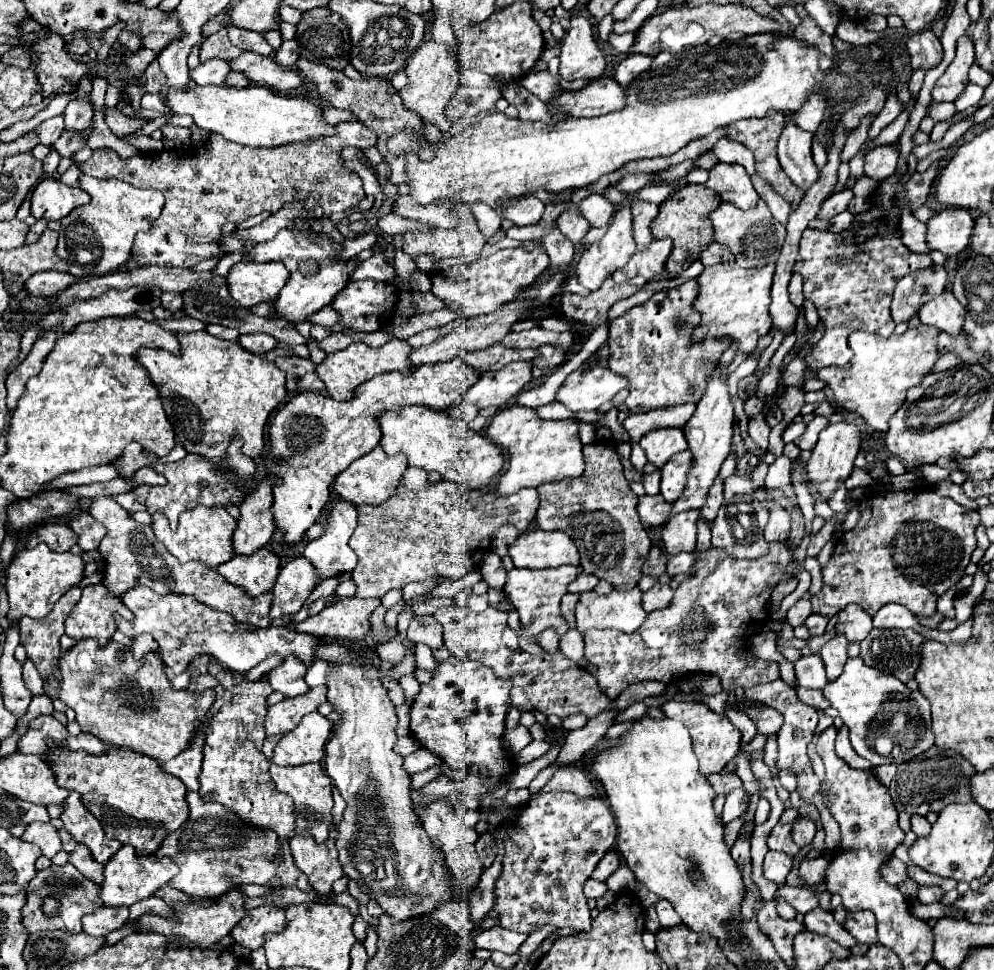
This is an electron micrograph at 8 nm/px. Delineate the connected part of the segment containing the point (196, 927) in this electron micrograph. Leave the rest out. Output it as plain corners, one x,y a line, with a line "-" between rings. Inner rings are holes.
231,889
225,895
221,895
221,899
217,903
213,903
209,907
199,907
199,905
193,905
193,903
189,903
189,905
183,905
183,903
175,905
179,921
167,921
163,917
145,915
145,917
141,917
137,921
137,925
139,925
139,931
145,931
145,933
153,931
153,933
165,935
177,947
185,947
187,943
195,943
197,947
205,949
205,947
209,947
213,943
219,943
225,935
229,935
231,929
247,915
247,911
243,909
243,903
245,903
243,893
239,889

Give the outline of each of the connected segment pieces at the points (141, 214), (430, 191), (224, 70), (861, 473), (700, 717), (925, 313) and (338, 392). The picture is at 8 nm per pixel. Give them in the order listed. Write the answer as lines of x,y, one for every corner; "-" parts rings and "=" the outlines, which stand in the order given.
81,175
79,187
91,195
91,203
71,211
71,215
61,221
55,251
63,261
83,267
87,275
107,275
129,261
135,235
141,229
149,229
151,221
159,219
163,195
155,189
135,189
117,179
101,181
89,175
=
759,33
759,35
751,35
751,37
741,37
741,39
727,39
715,47
705,47
705,49
689,49
685,53
659,53
657,57
653,57
653,63
647,71
643,71
643,75
639,75
639,79
635,79
635,83
627,85
625,89
625,107
621,111
615,113
607,113
601,117
593,117
593,119
557,119
553,125
543,123
543,121
521,121
521,119
509,119
503,113
491,113
485,115
475,127
465,127
463,131
459,131
455,137
445,137
437,143
433,143
435,149
435,157
431,161
423,161
417,153
407,153
405,155
405,173
407,173
407,185
409,185
409,195
415,199
415,203
419,205
429,205
437,199
445,199
451,203
485,203
493,209
497,209
503,201
507,199
515,199
525,195
525,191
535,191
539,187
543,187
549,193
559,193
565,189
579,189
579,187
587,187
589,183
595,183
599,177
623,167
625,163
633,161
633,159
643,159
643,157
661,157
661,155
673,155
677,153
681,147
685,147
687,143
715,131
717,127
723,127
731,121
739,121
739,119
749,119
749,117
763,117
769,109
777,109
777,111
797,111
807,97
817,89
817,83
813,79
813,73
817,71
817,61
819,61
819,51
815,47
807,47
803,43
799,43
793,37
783,37
783,39
771,39
767,33
=
211,59
201,63
197,69
189,71
189,77
197,85
221,85
229,73
229,63
223,59
=
853,469
853,476
850,475
844,482
845,487
851,491
855,487
867,487
871,483
871,477
869,477
869,471
867,469
=
667,701
667,703
661,705
661,711
667,717
679,719
687,725
687,729
691,733
691,739
693,739
693,751
699,759
699,771
703,775
721,773
723,767
737,755
737,751
741,747
741,731
725,715
713,713
703,703
689,703
689,701
=
943,293
921,307
919,319
923,325
937,327
947,335
959,335
963,331
965,307
953,297
953,293
=
391,339
385,345
381,345
379,349
371,349
365,343
351,343
347,349
327,355
327,359
321,365
317,365
317,375
325,383
329,397
333,397
335,401
349,401
349,399
353,399
355,389
361,383
373,379
375,375
391,373
391,371
399,371
399,373
407,375
413,369
411,363
407,363
411,351
413,351
413,347
407,341
399,341
399,339

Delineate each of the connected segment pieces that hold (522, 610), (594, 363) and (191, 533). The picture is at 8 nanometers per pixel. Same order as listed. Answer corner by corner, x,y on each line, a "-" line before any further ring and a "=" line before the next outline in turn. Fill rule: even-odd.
557,567
557,569
511,569
507,573
505,595
515,605
517,613
521,615
521,637
539,643
539,633
545,629
555,629
557,635
563,635
569,627
567,621
559,613
561,597
567,593
567,585
579,575
577,567
=
591,355
585,367
587,371
573,371
557,391
557,401
571,411
595,411
627,387
627,379
601,367
597,355
=
195,507
191,511
185,511
179,517
177,531
169,529
169,523
163,517
163,513
153,515
155,537
159,539
159,543
163,543
167,547
167,551
171,555
175,555
179,559
179,563
201,561
203,565
207,565
211,569
219,567
221,563
227,563
235,555
235,551
231,547
231,535
233,535
235,527
237,527
237,521
223,507

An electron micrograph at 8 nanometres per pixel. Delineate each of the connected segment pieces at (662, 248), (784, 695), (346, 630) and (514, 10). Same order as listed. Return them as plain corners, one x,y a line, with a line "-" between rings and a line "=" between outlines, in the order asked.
655,239
647,251
635,253
623,269
615,271
613,281
623,283
635,275
645,277
647,281
655,279
657,275
661,275
665,271
665,263
671,253
671,247
673,247
671,239
=
783,679
755,686
746,690
745,695
751,701
757,701
757,703
763,703
767,707
777,709
785,717
785,723
779,729
779,739
777,739
777,743
779,743
777,767
797,773
801,795
807,799
807,803
811,803
809,799
815,793
819,793
819,779
817,779
817,775
811,769
811,761
807,757
807,743
813,739
813,733
815,733
815,727
817,727
817,711
813,707
807,707
805,703
801,703
799,697
797,697
797,691
793,691
793,687
789,687
=
339,599
337,603
325,607
319,615
307,617
305,621
291,625
291,629
311,635
347,637
361,639
371,629
369,617
381,605
381,599
=
515,1
507,7
495,9
495,13
479,23
479,47
483,48
483,71
499,77
501,83
519,81
531,71
531,67
541,59
543,53
543,31
531,15
531,3

